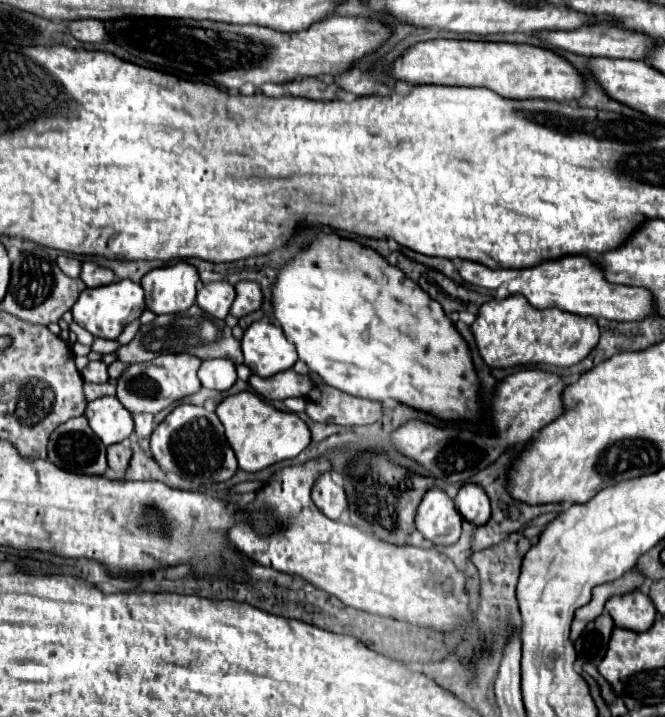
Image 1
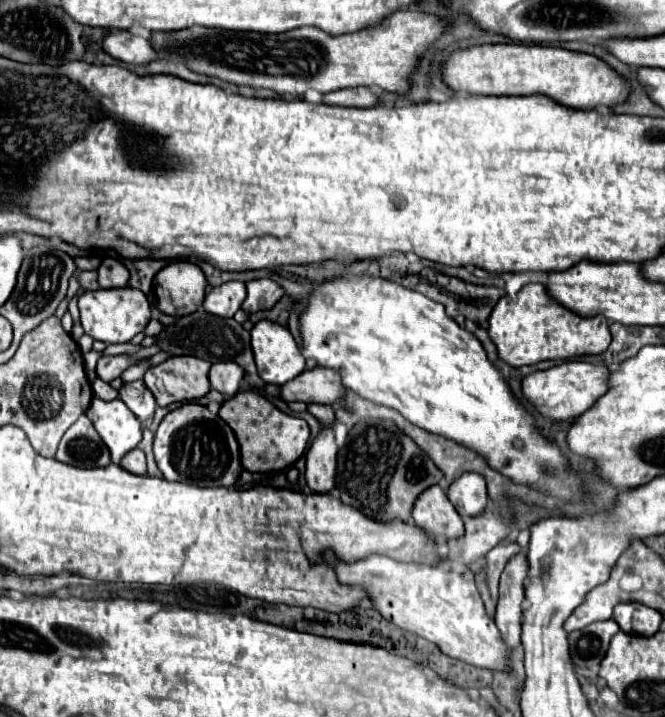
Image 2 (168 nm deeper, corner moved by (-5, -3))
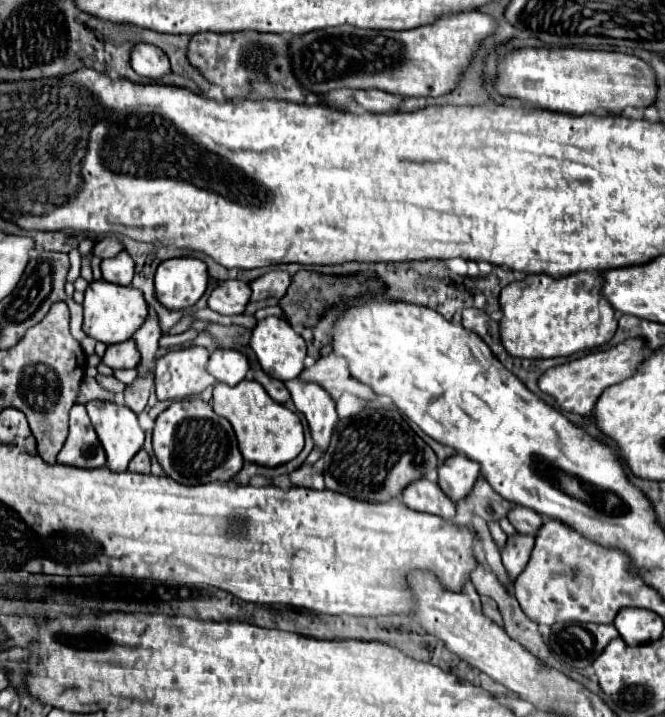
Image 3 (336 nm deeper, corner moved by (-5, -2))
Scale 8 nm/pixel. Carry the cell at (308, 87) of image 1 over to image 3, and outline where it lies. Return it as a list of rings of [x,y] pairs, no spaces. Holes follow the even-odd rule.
[[[355,90],[353,98],[357,104],[361,104],[367,112],[395,112],[401,104],[401,96],[381,92],[381,90]]]

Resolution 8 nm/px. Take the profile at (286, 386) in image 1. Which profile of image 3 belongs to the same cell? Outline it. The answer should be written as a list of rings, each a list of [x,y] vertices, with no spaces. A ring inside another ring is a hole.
[[[335,354],[321,356],[311,368],[305,368],[299,378],[305,382],[315,382],[315,384],[323,386],[335,400],[343,392],[351,392],[363,400],[375,398],[375,394],[373,394],[373,390],[369,390],[369,386],[351,378],[345,358],[337,358]]]

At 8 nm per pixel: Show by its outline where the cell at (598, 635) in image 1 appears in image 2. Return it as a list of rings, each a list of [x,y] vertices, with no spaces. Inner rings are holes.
[[[613,619],[591,623],[589,627],[571,631],[569,633],[569,653],[571,653],[573,665],[597,669],[615,633],[619,633],[619,625]]]

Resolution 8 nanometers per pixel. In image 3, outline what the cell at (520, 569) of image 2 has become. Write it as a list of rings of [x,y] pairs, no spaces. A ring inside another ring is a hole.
[[[515,534],[507,540],[507,546],[503,548],[501,558],[511,582],[515,582],[515,578],[525,570],[533,544],[535,544],[535,538],[529,534]]]

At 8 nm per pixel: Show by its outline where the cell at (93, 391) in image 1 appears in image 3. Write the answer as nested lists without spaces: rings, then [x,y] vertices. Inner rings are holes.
[[[97,376],[97,382],[105,388],[105,390],[109,390],[109,392],[113,392],[113,394],[117,394],[117,396],[121,396],[123,394],[123,390],[125,390],[125,384],[121,384],[117,378],[107,378],[107,376]]]

